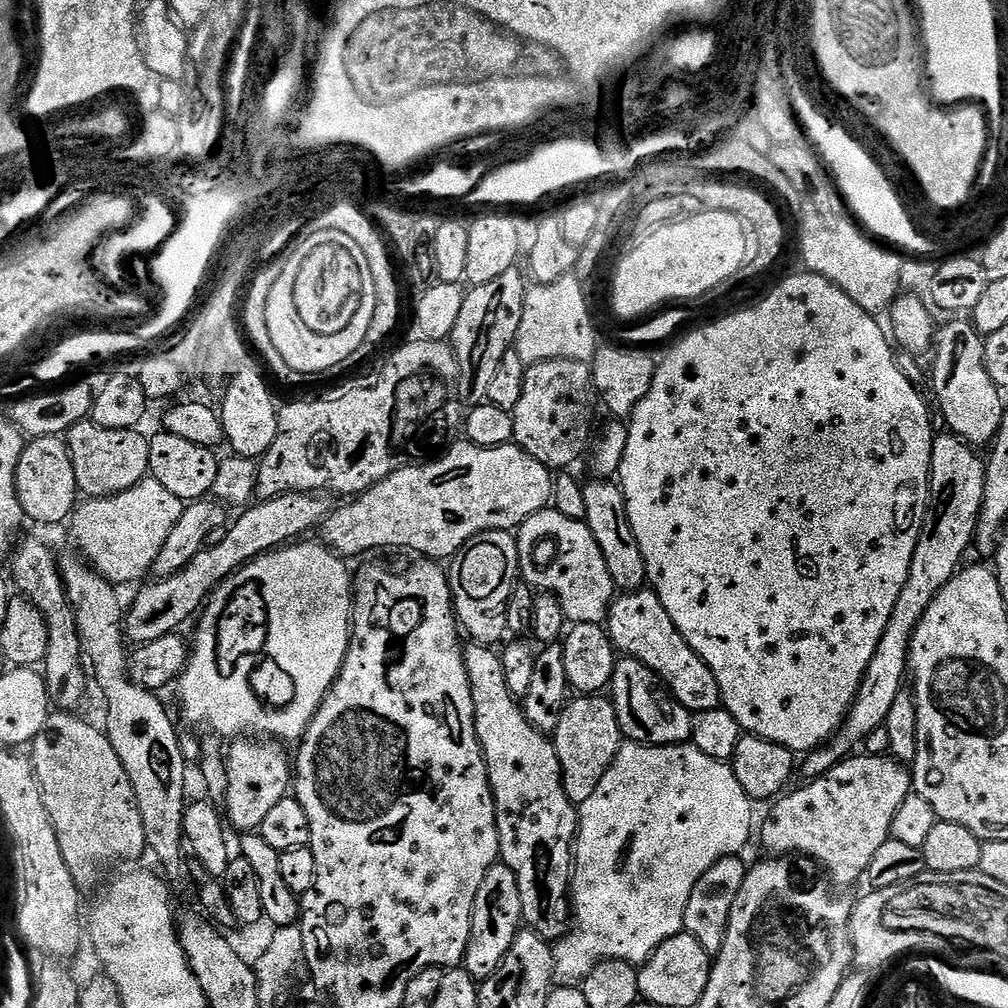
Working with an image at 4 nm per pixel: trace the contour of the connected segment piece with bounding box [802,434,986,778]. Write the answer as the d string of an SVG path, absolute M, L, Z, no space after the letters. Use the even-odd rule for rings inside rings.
M951 434L937 435L932 442L932 475L930 477L930 503L928 515L918 538L918 546L914 550L914 558L910 562L910 574L906 578L906 586L902 586L902 594L898 594L898 602L894 606L894 614L886 626L882 642L878 644L876 656L868 667L868 675L860 684L860 692L856 702L848 713L844 727L836 733L827 746L821 746L814 752L807 753L802 764L805 777L824 776L835 764L839 764L874 730L884 726L886 714L890 714L890 706L894 706L894 698L905 687L904 671L910 668L910 645L912 635L920 619L926 614L930 602L944 587L951 582L965 563L964 555L970 552L976 538L976 527L982 510L982 494L984 493L985 457L979 456L977 449L965 444L959 436Z

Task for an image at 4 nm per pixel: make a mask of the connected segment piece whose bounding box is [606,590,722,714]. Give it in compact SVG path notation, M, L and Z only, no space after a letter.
M641 590L617 595L608 610L606 627L617 653L641 660L647 668L654 670L678 703L689 712L695 714L721 707L720 687L710 666L706 666L703 658L688 645L655 592Z

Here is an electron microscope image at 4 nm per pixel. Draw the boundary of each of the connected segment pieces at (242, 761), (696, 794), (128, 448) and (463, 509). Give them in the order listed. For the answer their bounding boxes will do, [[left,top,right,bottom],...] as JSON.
[[223,738,294,834],[552,742,754,986],[66,419,150,498],[322,442,553,562]]

